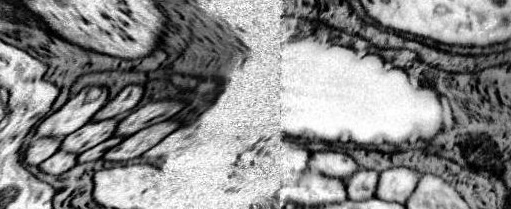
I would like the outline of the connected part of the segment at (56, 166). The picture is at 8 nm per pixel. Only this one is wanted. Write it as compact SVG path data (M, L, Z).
M59 150L59 152L55 152L49 160L45 160L39 168L41 168L43 172L47 172L47 174L59 176L59 174L71 170L75 164L77 164L77 156L75 156L75 154L65 154L63 150Z

